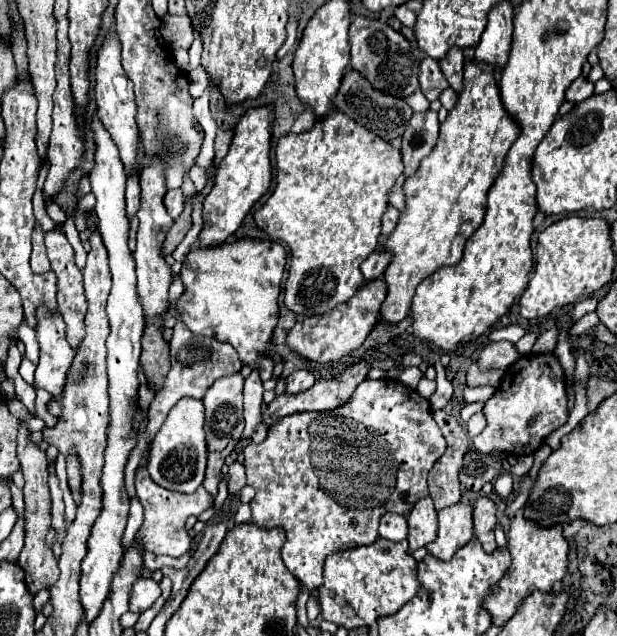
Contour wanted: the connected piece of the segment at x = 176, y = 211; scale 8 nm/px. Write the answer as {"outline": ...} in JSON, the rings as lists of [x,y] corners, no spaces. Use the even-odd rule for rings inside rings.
{"outline":[[[177,188],[177,190],[169,190],[169,192],[165,194],[165,208],[167,208],[167,212],[169,212],[173,218],[177,218],[177,216],[181,214],[181,210],[183,210],[183,202],[185,202],[185,198],[183,198],[181,188]]]}

